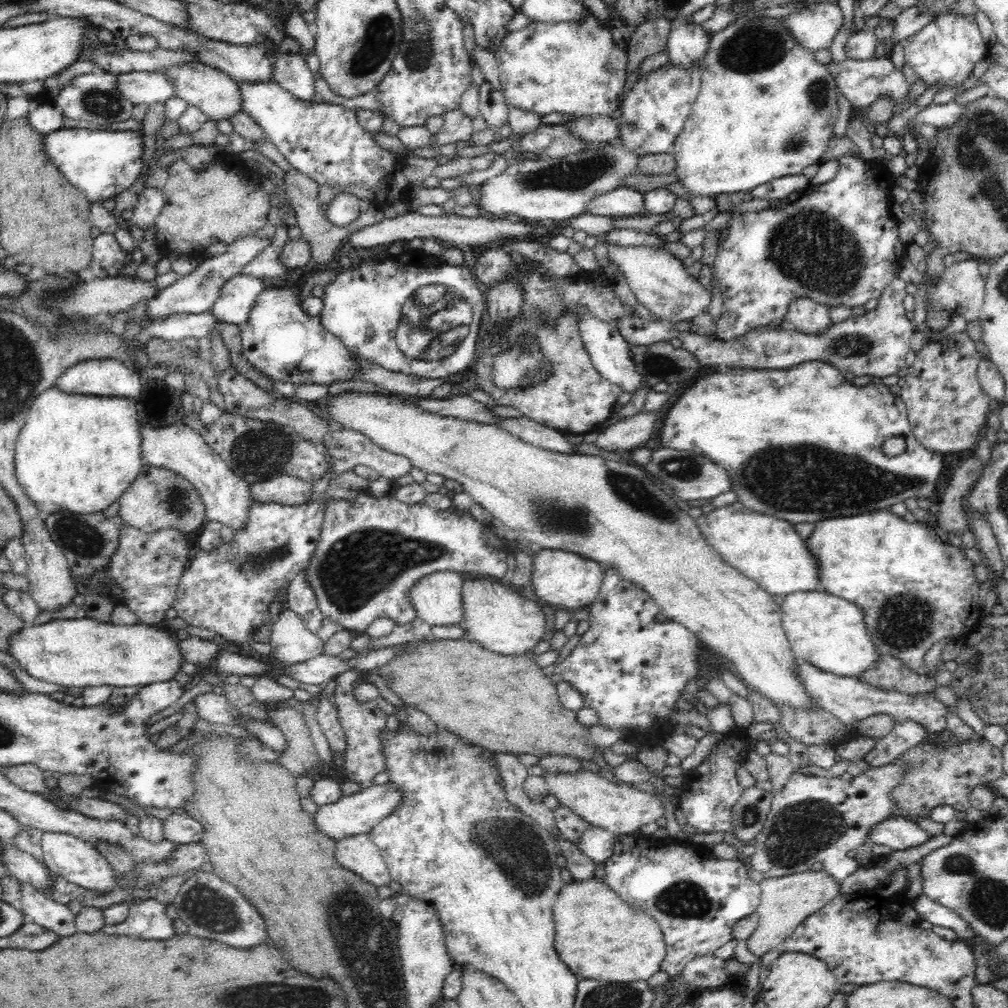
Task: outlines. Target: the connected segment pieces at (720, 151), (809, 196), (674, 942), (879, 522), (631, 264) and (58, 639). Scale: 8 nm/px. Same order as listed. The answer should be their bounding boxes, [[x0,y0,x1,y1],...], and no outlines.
[[675,15,840,198],[711,156,908,340],[602,830,761,981],[806,508,984,676],[609,246,711,323],[8,617,185,688]]

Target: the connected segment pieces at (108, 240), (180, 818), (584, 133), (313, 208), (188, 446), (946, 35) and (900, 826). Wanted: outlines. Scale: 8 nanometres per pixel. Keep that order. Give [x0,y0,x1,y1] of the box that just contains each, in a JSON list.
[[90,233,128,278],[163,814,204,844],[567,115,620,143],[282,170,386,268],[140,420,250,532],[901,13,989,90],[868,816,930,850]]

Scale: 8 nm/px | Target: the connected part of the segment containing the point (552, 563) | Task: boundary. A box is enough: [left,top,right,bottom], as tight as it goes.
[527,548,603,610]

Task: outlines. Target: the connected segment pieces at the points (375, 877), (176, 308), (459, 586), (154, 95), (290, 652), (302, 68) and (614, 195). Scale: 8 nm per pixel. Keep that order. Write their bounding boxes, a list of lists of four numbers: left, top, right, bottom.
[[335,833,390,886],[144,232,274,320],[411,572,464,627],[116,72,174,106],[268,589,325,667],[272,48,318,101],[586,187,647,217]]

